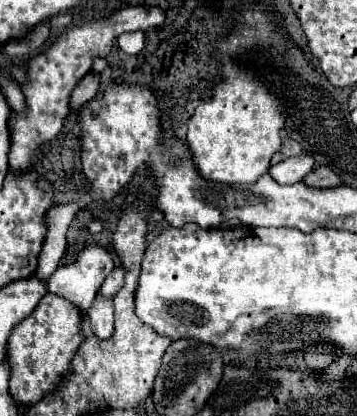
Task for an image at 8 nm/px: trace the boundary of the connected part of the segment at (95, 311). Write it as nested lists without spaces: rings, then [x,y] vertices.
[[[97,293],[87,315],[91,329],[99,339],[109,339],[113,335],[113,299],[101,297],[101,293]]]

